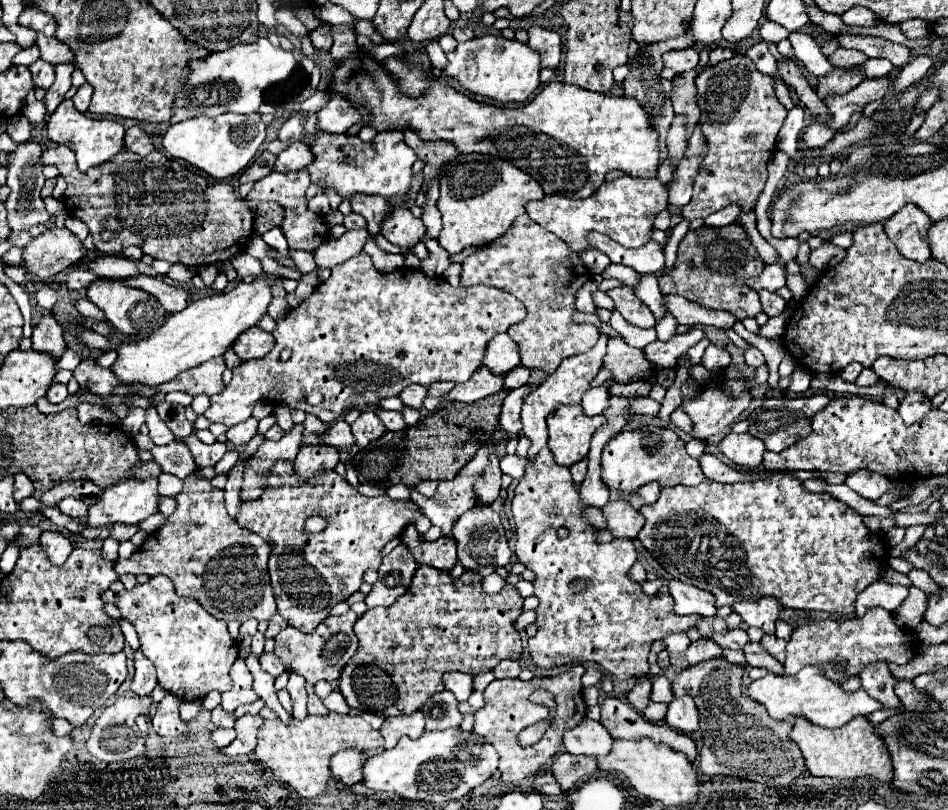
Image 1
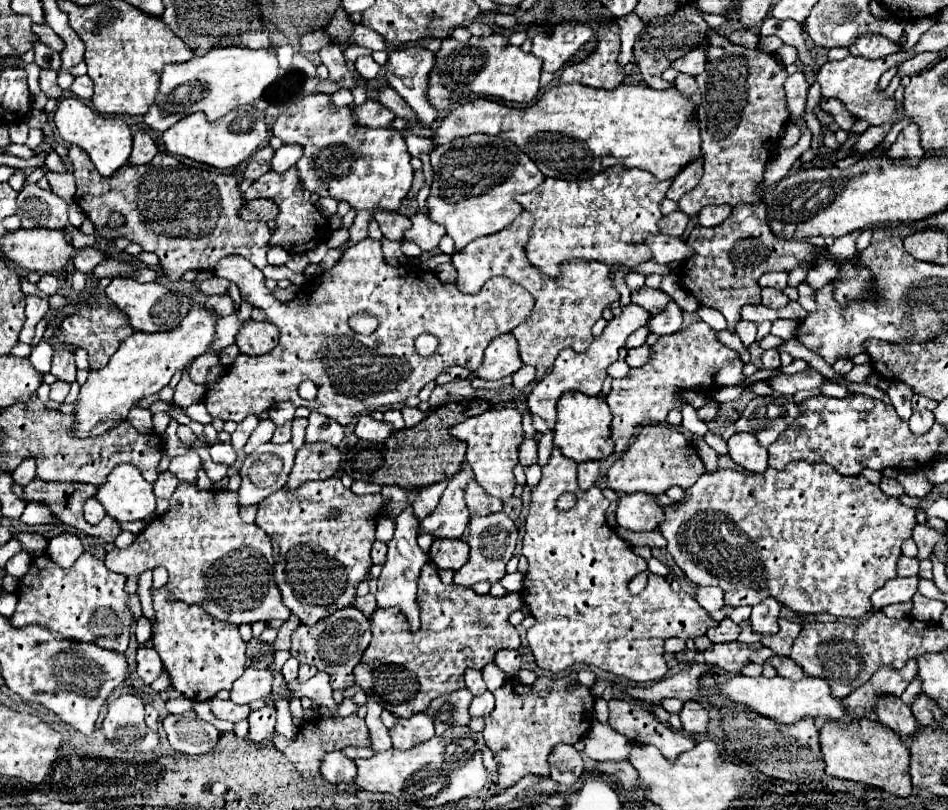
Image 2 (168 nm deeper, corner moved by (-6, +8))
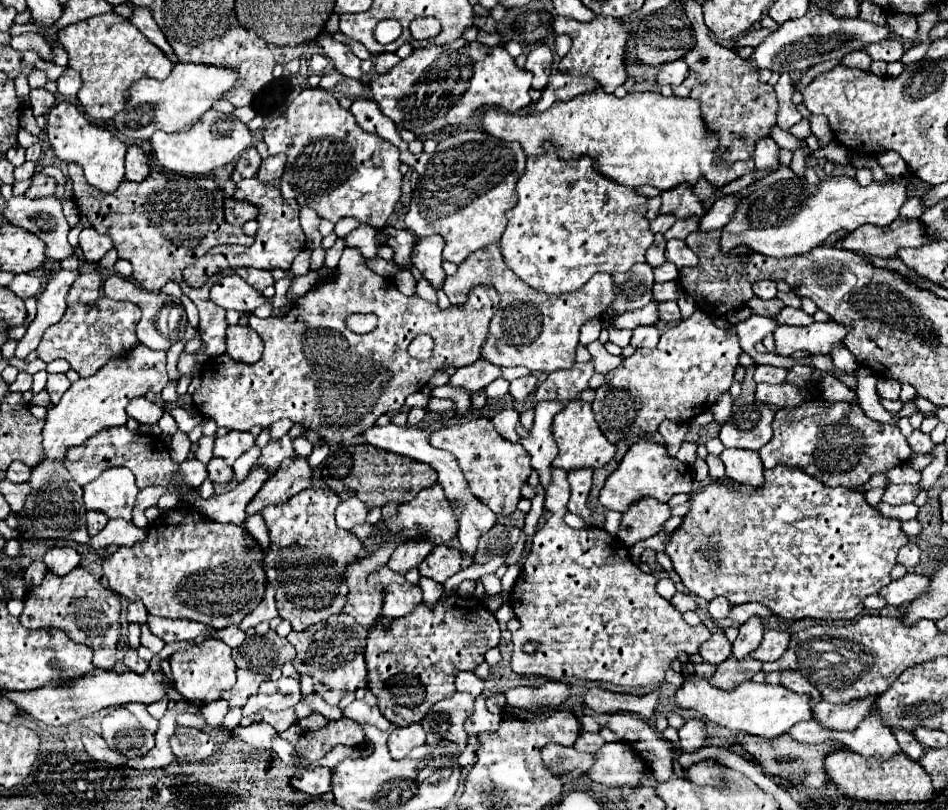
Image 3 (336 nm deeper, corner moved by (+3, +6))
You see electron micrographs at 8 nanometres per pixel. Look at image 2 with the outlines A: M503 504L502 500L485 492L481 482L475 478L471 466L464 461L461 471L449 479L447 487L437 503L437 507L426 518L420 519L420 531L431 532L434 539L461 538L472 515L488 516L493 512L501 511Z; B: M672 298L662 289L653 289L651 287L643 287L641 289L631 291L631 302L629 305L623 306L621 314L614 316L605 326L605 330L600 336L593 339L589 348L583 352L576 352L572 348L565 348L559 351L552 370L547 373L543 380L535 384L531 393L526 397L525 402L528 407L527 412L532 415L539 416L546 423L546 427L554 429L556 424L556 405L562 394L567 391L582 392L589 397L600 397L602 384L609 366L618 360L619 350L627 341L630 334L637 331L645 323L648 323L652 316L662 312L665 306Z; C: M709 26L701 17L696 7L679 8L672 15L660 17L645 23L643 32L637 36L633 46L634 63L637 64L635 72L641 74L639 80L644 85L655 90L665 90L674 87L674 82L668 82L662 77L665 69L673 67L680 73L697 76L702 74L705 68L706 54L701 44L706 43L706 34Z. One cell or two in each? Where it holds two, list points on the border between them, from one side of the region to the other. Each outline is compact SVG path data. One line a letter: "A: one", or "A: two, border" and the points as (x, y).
A: two, border (474, 478), (464, 489), (464, 500), (471, 515)
B: two, border (630, 303), (640, 305), (651, 316)
C: two, border (700, 46), (688, 50), (676, 58), (670, 66)

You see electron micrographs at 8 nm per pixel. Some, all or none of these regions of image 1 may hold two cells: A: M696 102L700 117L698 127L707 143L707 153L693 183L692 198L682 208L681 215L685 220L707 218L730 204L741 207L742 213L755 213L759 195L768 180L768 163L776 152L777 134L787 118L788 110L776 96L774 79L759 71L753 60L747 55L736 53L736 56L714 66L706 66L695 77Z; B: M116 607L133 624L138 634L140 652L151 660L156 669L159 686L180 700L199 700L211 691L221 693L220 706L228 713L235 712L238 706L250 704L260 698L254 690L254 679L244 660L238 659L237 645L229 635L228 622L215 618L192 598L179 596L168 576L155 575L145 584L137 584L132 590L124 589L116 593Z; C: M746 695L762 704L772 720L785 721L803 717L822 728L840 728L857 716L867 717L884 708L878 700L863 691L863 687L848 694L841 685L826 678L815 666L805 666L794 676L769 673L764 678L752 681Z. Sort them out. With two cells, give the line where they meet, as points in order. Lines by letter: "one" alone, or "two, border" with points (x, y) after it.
A: one
B: two, border (238, 659), (229, 670), (231, 686), (228, 690), (221, 693)
C: one

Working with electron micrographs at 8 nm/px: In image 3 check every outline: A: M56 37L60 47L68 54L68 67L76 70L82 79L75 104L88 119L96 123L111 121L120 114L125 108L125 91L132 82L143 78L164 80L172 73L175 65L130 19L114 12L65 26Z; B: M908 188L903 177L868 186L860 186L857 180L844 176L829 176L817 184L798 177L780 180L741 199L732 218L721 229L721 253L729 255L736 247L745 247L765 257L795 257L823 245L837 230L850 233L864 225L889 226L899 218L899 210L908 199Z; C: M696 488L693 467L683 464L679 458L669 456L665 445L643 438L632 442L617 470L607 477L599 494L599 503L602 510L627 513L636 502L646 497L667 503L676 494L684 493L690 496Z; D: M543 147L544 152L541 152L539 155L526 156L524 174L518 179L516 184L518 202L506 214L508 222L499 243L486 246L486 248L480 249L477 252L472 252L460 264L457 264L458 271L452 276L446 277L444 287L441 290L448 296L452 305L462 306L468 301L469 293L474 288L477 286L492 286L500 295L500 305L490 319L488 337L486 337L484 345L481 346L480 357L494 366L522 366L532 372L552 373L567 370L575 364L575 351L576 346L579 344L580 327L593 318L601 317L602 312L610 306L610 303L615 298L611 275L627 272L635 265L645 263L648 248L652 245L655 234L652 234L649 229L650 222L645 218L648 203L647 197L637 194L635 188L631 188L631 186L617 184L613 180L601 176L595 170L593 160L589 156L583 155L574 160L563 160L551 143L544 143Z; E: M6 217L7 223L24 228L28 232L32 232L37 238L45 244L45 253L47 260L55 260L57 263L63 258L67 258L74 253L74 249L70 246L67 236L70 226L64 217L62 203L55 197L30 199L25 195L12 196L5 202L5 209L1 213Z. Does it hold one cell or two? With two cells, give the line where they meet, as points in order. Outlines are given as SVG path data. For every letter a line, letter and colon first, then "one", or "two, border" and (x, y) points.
A: one
B: one
C: one
D: two, border (499, 243), (504, 264), (521, 281), (548, 294), (577, 289), (597, 272), (611, 274)
E: one

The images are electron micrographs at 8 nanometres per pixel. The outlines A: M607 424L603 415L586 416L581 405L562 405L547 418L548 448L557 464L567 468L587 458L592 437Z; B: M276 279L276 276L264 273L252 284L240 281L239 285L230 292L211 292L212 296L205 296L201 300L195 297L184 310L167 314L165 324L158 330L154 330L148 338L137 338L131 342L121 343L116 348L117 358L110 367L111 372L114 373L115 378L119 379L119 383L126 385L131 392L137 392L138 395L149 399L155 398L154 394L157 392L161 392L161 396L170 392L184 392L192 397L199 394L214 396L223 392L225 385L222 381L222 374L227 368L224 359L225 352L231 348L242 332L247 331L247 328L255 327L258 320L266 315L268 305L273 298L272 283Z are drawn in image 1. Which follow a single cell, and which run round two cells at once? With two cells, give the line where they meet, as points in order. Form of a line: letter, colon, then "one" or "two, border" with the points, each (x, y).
A: one
B: two, border (223, 356), (216, 355), (155, 386), (140, 383), (126, 385)

